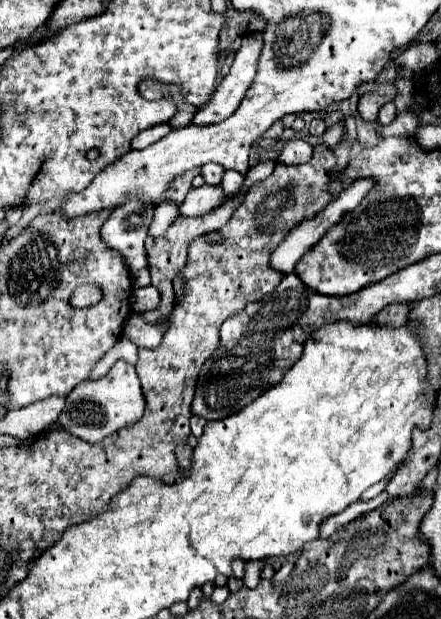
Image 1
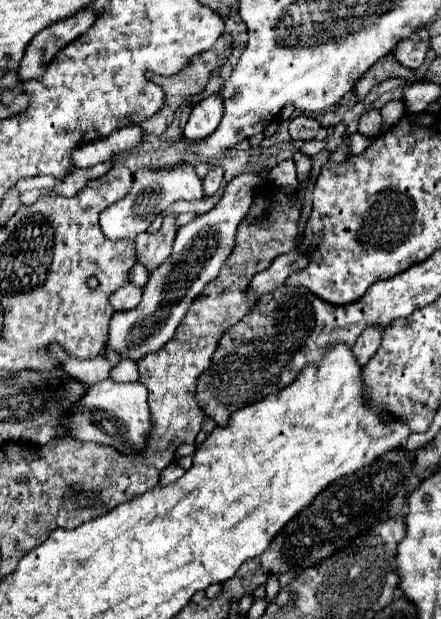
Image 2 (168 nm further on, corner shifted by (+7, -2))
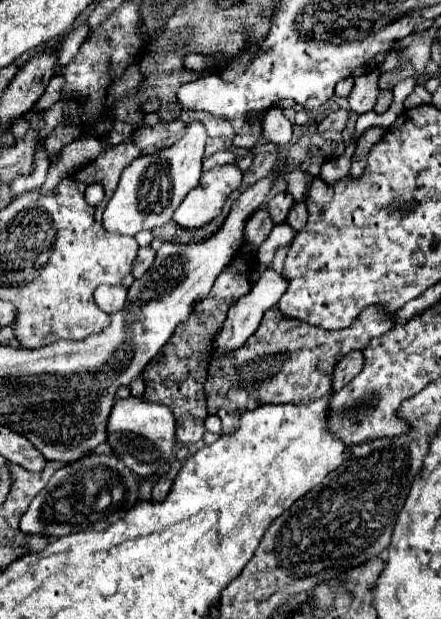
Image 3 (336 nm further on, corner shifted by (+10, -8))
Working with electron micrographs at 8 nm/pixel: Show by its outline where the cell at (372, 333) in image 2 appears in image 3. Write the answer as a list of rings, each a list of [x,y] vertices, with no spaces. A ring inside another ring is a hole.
[[[352,352],[346,354],[334,368],[334,378],[332,378],[332,390],[340,390],[344,388],[344,384],[348,384],[360,370],[364,364],[364,356],[362,352]]]

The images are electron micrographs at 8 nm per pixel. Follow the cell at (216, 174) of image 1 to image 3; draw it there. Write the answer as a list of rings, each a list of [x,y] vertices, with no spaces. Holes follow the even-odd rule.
[[[236,164],[216,166],[202,174],[200,184],[184,198],[182,206],[176,208],[172,220],[186,230],[208,226],[220,216],[226,198],[238,190],[242,182],[242,170]]]

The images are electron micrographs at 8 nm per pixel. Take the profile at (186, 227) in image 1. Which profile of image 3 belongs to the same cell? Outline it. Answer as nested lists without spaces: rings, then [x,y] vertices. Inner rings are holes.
[[[148,246],[148,248],[140,248],[138,254],[136,254],[136,260],[134,260],[134,264],[132,264],[132,276],[134,276],[134,278],[140,278],[140,276],[152,266],[154,256],[156,256],[156,252],[154,252],[150,246]]]

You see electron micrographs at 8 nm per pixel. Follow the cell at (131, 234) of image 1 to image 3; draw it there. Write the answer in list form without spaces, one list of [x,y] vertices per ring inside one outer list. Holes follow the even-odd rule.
[[[192,122],[188,124],[186,134],[176,144],[154,152],[154,156],[140,156],[132,164],[128,164],[104,212],[104,228],[134,236],[140,230],[154,230],[156,226],[166,224],[180,202],[186,198],[186,194],[198,186],[206,138],[208,134],[202,122]]]

